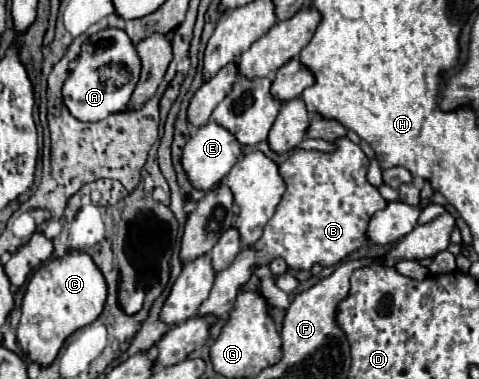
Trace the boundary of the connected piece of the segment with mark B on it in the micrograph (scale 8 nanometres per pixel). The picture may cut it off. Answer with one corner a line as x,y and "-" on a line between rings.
342,137
336,139
336,147
334,153
294,151
278,165
286,193
274,217
266,223
264,235
254,245
256,249
240,251
234,263
216,275
208,299
198,309
198,317
212,315
216,319
228,319
240,287
250,279
256,265
268,265
274,257
282,257
292,269
310,269
314,263
336,265
368,241
368,223
376,211
386,207
386,201
366,181
368,157
360,145

